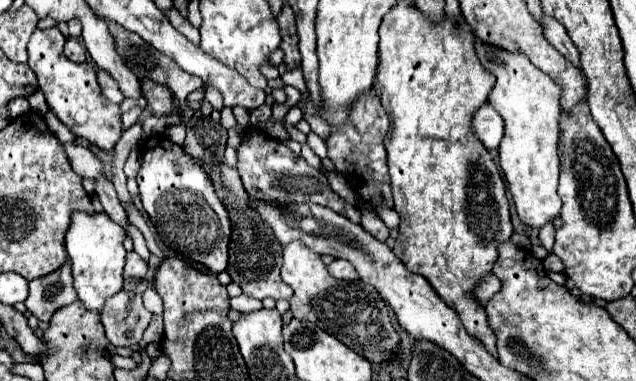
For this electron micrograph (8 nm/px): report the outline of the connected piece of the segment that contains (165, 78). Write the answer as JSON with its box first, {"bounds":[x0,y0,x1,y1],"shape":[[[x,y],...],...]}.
{"bounds":[106,20,204,145],"shape":[[[106,20],[106,24],[108,24],[108,30],[110,30],[112,38],[114,38],[114,44],[116,44],[118,54],[126,60],[128,68],[138,76],[138,80],[142,82],[142,80],[146,78],[146,80],[152,80],[154,84],[168,86],[170,92],[174,94],[174,98],[178,100],[178,105],[182,111],[182,123],[177,126],[169,126],[166,129],[166,135],[175,144],[182,145],[186,134],[185,126],[194,114],[194,110],[186,104],[186,96],[188,96],[192,90],[202,88],[204,82],[202,82],[198,76],[190,76],[188,72],[182,72],[182,68],[180,68],[178,64],[174,64],[174,60],[170,60],[168,56],[162,56],[162,52],[154,52],[154,48],[150,48],[150,44],[146,44],[138,34],[126,32],[120,24],[110,24],[110,20]]]}

